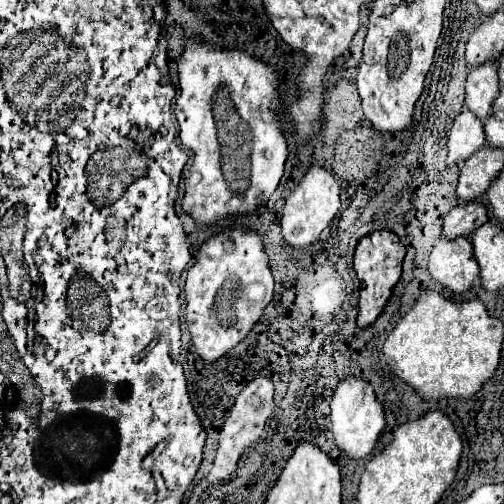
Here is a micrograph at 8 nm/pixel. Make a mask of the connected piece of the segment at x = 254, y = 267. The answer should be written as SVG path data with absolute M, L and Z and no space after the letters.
M222 231L210 237L186 275L186 329L194 351L206 363L216 363L234 349L264 315L274 295L274 277L258 233Z

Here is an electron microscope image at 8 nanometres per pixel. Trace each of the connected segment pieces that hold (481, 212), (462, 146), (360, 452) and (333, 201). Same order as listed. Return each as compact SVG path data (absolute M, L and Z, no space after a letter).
M460 203L444 217L444 235L448 239L470 237L486 221L488 211L482 203Z
M462 111L450 129L448 135L448 163L458 167L462 161L466 161L478 147L484 147L484 131L482 131L482 121L472 115L470 111Z
M348 377L334 391L330 407L332 407L330 419L332 419L332 433L334 433L336 447L348 459L354 459L354 461L360 461L360 459L368 457L376 449L376 445L380 441L380 435L384 433L384 427L386 427L384 407L376 401L372 385L362 381L362 379Z
M310 167L300 185L290 193L282 209L282 237L292 247L308 247L314 243L314 235L320 235L340 209L340 185L322 167Z

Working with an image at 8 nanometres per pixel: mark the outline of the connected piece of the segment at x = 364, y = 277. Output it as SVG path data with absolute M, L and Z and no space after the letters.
M374 231L360 239L356 253L354 253L354 271L360 279L360 313L358 313L358 327L370 327L378 315L384 311L394 285L402 275L402 261L406 255L406 247L392 231Z

